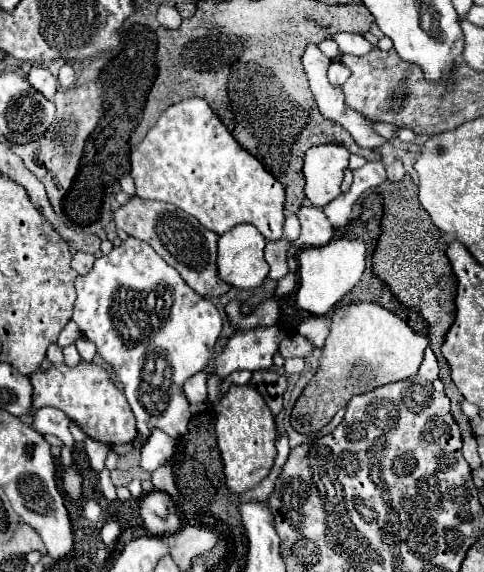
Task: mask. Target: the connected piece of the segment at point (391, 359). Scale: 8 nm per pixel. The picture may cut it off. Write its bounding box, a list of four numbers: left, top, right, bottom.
[293,303,429,435]

